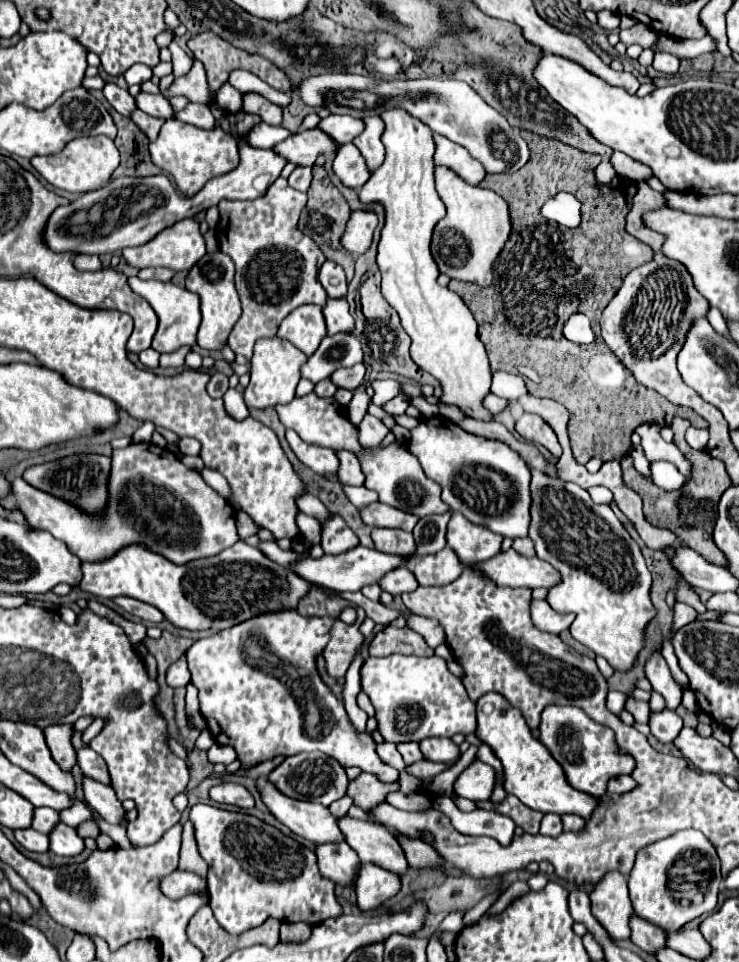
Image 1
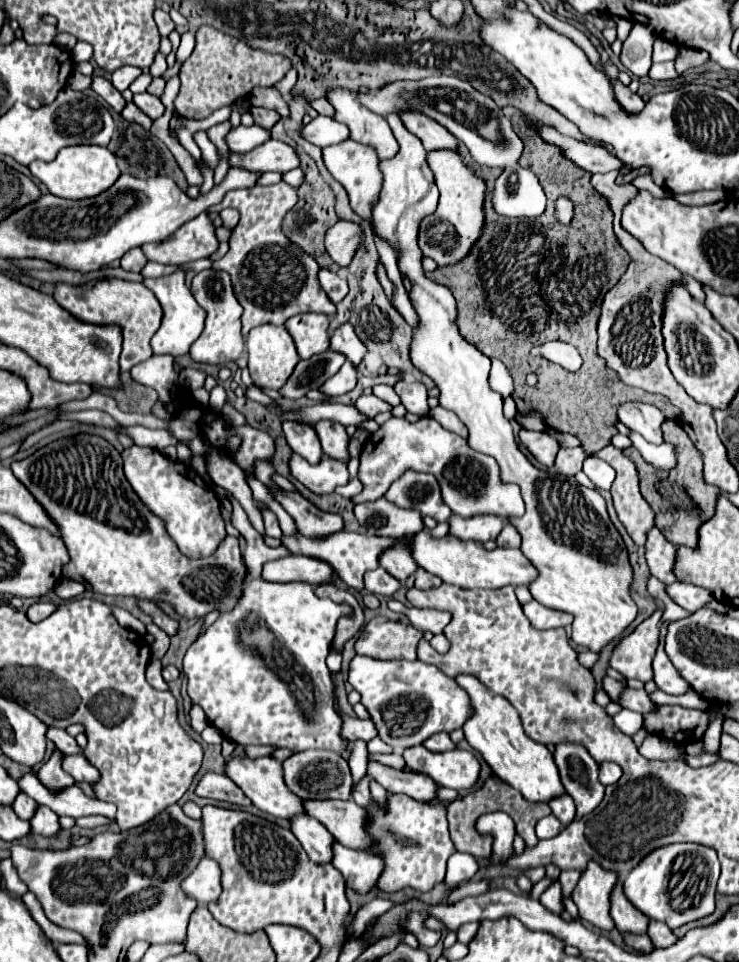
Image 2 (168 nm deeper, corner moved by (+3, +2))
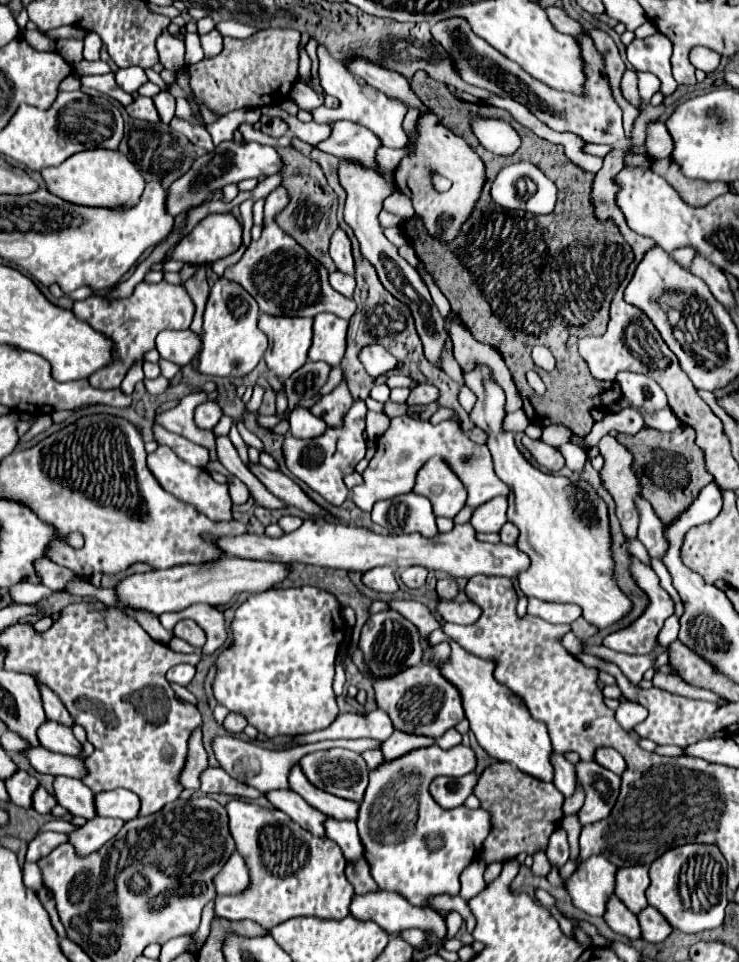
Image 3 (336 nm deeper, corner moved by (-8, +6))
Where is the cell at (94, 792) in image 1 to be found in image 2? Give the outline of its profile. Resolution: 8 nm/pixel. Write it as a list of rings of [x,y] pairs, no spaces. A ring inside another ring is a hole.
[[[64,756],[62,766],[76,782],[86,782],[94,786],[100,778],[100,772],[84,756]]]

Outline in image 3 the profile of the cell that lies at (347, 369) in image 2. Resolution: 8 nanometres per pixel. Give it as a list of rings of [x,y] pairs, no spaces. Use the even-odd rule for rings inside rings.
[[[333,368],[331,372],[329,372],[329,378],[327,378],[327,382],[325,382],[325,386],[319,390],[319,396],[325,396],[325,394],[329,394],[339,382],[341,382],[341,378],[343,378],[343,372],[341,372],[341,368]]]

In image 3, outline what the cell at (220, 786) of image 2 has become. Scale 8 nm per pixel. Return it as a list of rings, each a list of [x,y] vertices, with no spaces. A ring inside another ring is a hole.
[[[205,768],[199,776],[199,782],[201,782],[199,790],[205,794],[229,794],[229,796],[241,796],[241,798],[261,796],[261,792],[257,792],[253,786],[233,780],[223,768]]]

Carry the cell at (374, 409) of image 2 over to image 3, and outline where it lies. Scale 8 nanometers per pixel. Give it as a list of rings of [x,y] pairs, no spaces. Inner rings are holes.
[[[355,402],[351,406],[351,410],[343,416],[343,428],[327,428],[321,436],[317,438],[295,438],[295,436],[285,436],[283,442],[283,456],[285,456],[285,464],[289,468],[289,472],[299,478],[301,482],[305,482],[311,490],[319,492],[329,504],[333,506],[341,506],[349,494],[343,478],[347,474],[351,474],[357,466],[357,462],[365,456],[365,438],[363,438],[363,430],[365,430],[365,402]]]

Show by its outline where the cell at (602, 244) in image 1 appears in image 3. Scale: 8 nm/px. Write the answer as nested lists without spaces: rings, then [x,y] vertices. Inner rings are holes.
[[[415,72],[415,76],[411,78],[411,90],[435,116],[439,116],[439,120],[453,134],[461,136],[479,154],[479,158],[485,162],[487,174],[485,174],[485,184],[483,184],[479,202],[475,204],[471,216],[463,222],[461,230],[453,242],[443,244],[439,240],[433,240],[433,236],[427,234],[421,218],[405,220],[401,226],[401,232],[405,234],[407,242],[415,248],[419,260],[425,264],[425,270],[431,274],[431,278],[435,280],[439,290],[449,300],[451,310],[455,314],[459,314],[459,318],[465,322],[465,326],[471,330],[471,334],[479,342],[499,348],[499,352],[501,352],[501,356],[513,376],[513,382],[523,396],[523,402],[525,402],[523,410],[525,412],[527,412],[527,398],[531,402],[533,414],[531,412],[527,414],[529,420],[541,428],[551,426],[551,424],[561,424],[561,426],[569,428],[571,432],[575,432],[577,436],[587,436],[593,426],[593,418],[591,418],[589,410],[595,406],[615,404],[621,396],[621,388],[617,388],[617,382],[603,382],[603,380],[593,378],[589,372],[589,366],[585,364],[585,360],[581,360],[577,346],[567,346],[567,338],[569,336],[577,336],[577,338],[601,336],[605,332],[607,322],[609,322],[609,304],[613,300],[613,292],[617,292],[617,288],[621,286],[621,282],[627,276],[627,268],[633,262],[633,250],[629,248],[629,244],[625,244],[623,236],[617,232],[617,228],[613,228],[613,224],[599,222],[593,216],[593,204],[589,204],[589,188],[593,184],[593,174],[581,172],[581,168],[577,168],[565,156],[565,152],[559,144],[551,144],[547,140],[541,140],[541,138],[533,136],[527,128],[519,128],[519,124],[517,124],[517,126],[513,126],[517,130],[517,134],[521,136],[521,146],[517,148],[517,152],[511,156],[495,156],[479,144],[479,140],[475,138],[475,134],[471,130],[471,122],[475,116],[481,116],[481,118],[495,116],[499,120],[507,120],[507,112],[491,108],[491,106],[481,106],[481,104],[477,106],[477,104],[457,102],[449,94],[447,86],[425,76],[425,72]],[[523,160],[537,164],[545,172],[545,176],[549,180],[553,180],[555,186],[559,188],[555,210],[547,216],[535,216],[535,214],[529,214],[523,210],[505,210],[499,204],[495,204],[489,194],[497,172],[505,164],[523,162]],[[537,344],[543,344],[553,352],[553,356],[557,360],[557,368],[553,372],[545,372],[545,370],[537,368],[535,362],[531,360],[531,348]],[[527,370],[537,370],[537,374],[547,384],[547,392],[543,398],[539,398],[527,386],[527,380],[525,380]]]

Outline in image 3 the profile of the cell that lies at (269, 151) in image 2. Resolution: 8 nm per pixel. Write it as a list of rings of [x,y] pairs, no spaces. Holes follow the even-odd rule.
[[[223,142],[211,154],[197,158],[193,162],[191,170],[187,174],[183,174],[181,178],[177,178],[167,188],[167,202],[165,202],[167,212],[173,218],[179,218],[187,210],[207,202],[215,190],[223,190],[227,184],[239,184],[241,180],[247,180],[247,178],[259,178],[261,174],[267,174],[267,176],[277,174],[279,168],[281,168],[281,158],[277,156],[275,148],[271,148],[271,146],[263,146],[257,142],[251,142],[251,144]]]

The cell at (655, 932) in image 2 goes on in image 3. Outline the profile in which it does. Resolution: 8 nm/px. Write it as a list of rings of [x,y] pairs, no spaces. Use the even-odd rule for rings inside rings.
[[[653,906],[643,908],[637,914],[637,918],[639,918],[639,926],[641,926],[641,936],[647,942],[661,942],[673,930],[673,928],[669,928],[669,924],[665,924],[665,918]]]

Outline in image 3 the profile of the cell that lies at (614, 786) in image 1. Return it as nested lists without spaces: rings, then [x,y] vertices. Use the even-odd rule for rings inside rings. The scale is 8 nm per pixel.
[[[597,748],[593,760],[615,774],[623,774],[625,770],[625,760],[613,748]]]

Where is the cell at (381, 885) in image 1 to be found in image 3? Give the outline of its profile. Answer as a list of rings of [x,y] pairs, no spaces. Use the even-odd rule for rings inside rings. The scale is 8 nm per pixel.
[[[327,816],[323,826],[325,826],[327,838],[331,838],[339,844],[343,856],[349,862],[355,862],[355,860],[363,858],[365,850],[361,848],[361,840],[357,836],[357,826],[355,826],[353,820],[337,820],[337,818]]]

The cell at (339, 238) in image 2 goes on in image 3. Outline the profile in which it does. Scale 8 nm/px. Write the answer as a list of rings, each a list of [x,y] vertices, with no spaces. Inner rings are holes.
[[[337,228],[331,236],[329,256],[333,258],[339,272],[343,272],[343,274],[353,274],[355,272],[353,256],[351,256],[351,242],[349,242],[347,234],[341,228]]]

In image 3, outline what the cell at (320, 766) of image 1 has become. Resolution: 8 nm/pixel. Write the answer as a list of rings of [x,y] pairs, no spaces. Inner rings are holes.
[[[331,748],[331,750],[323,750],[323,752],[305,754],[301,758],[301,768],[313,786],[317,786],[333,796],[353,800],[353,802],[361,802],[361,796],[369,782],[369,768],[367,768],[365,760],[357,752],[343,750],[343,748]]]

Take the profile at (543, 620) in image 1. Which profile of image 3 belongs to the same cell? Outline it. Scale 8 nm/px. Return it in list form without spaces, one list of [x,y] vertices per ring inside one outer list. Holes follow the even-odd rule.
[[[529,598],[527,614],[539,616],[551,624],[571,624],[581,616],[581,608],[577,604],[553,604],[553,602]]]

